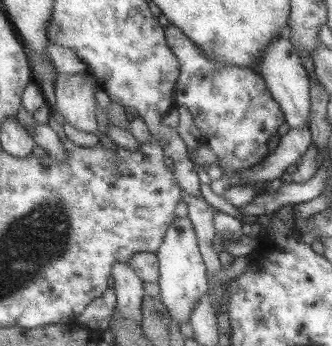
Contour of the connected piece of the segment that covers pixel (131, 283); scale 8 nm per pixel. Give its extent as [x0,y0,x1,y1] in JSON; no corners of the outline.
[111,262,143,325]

